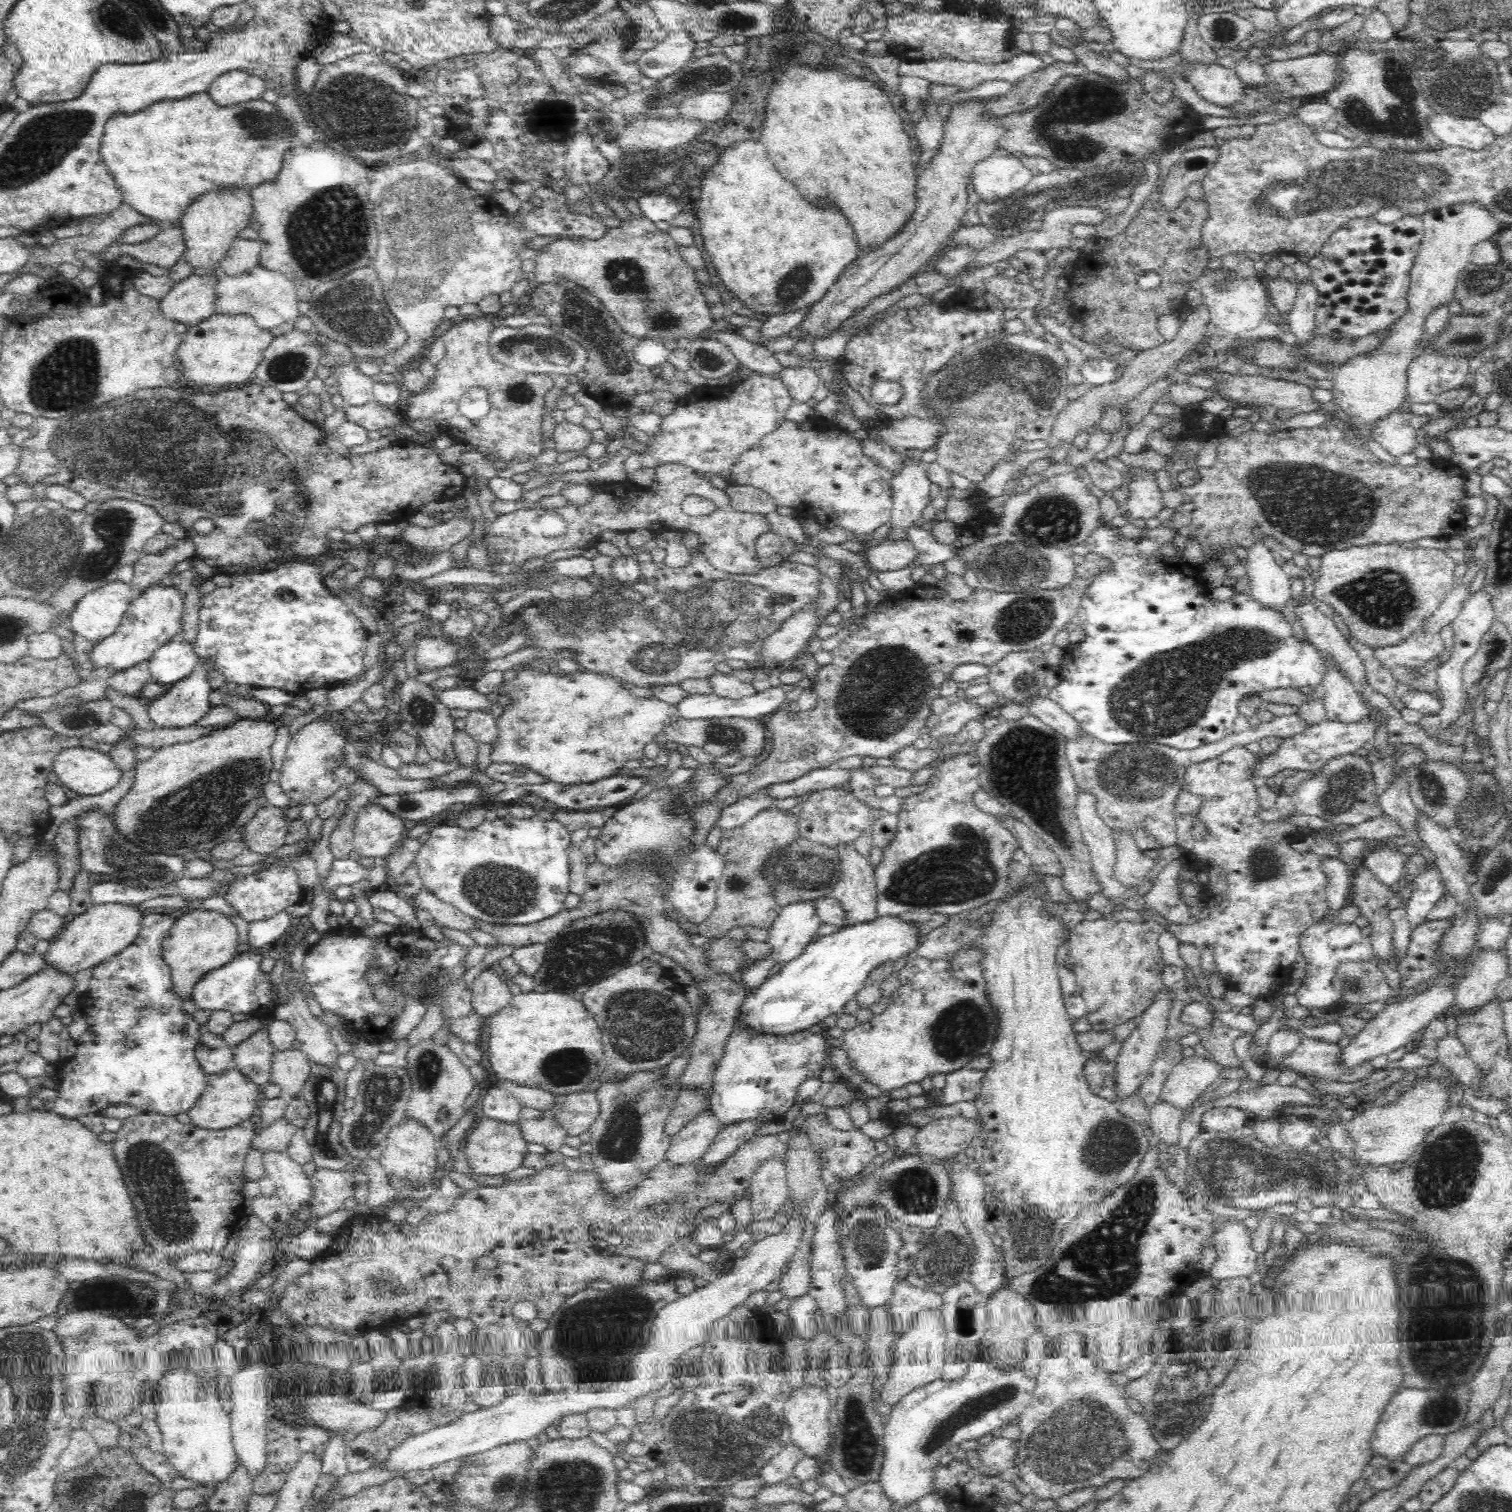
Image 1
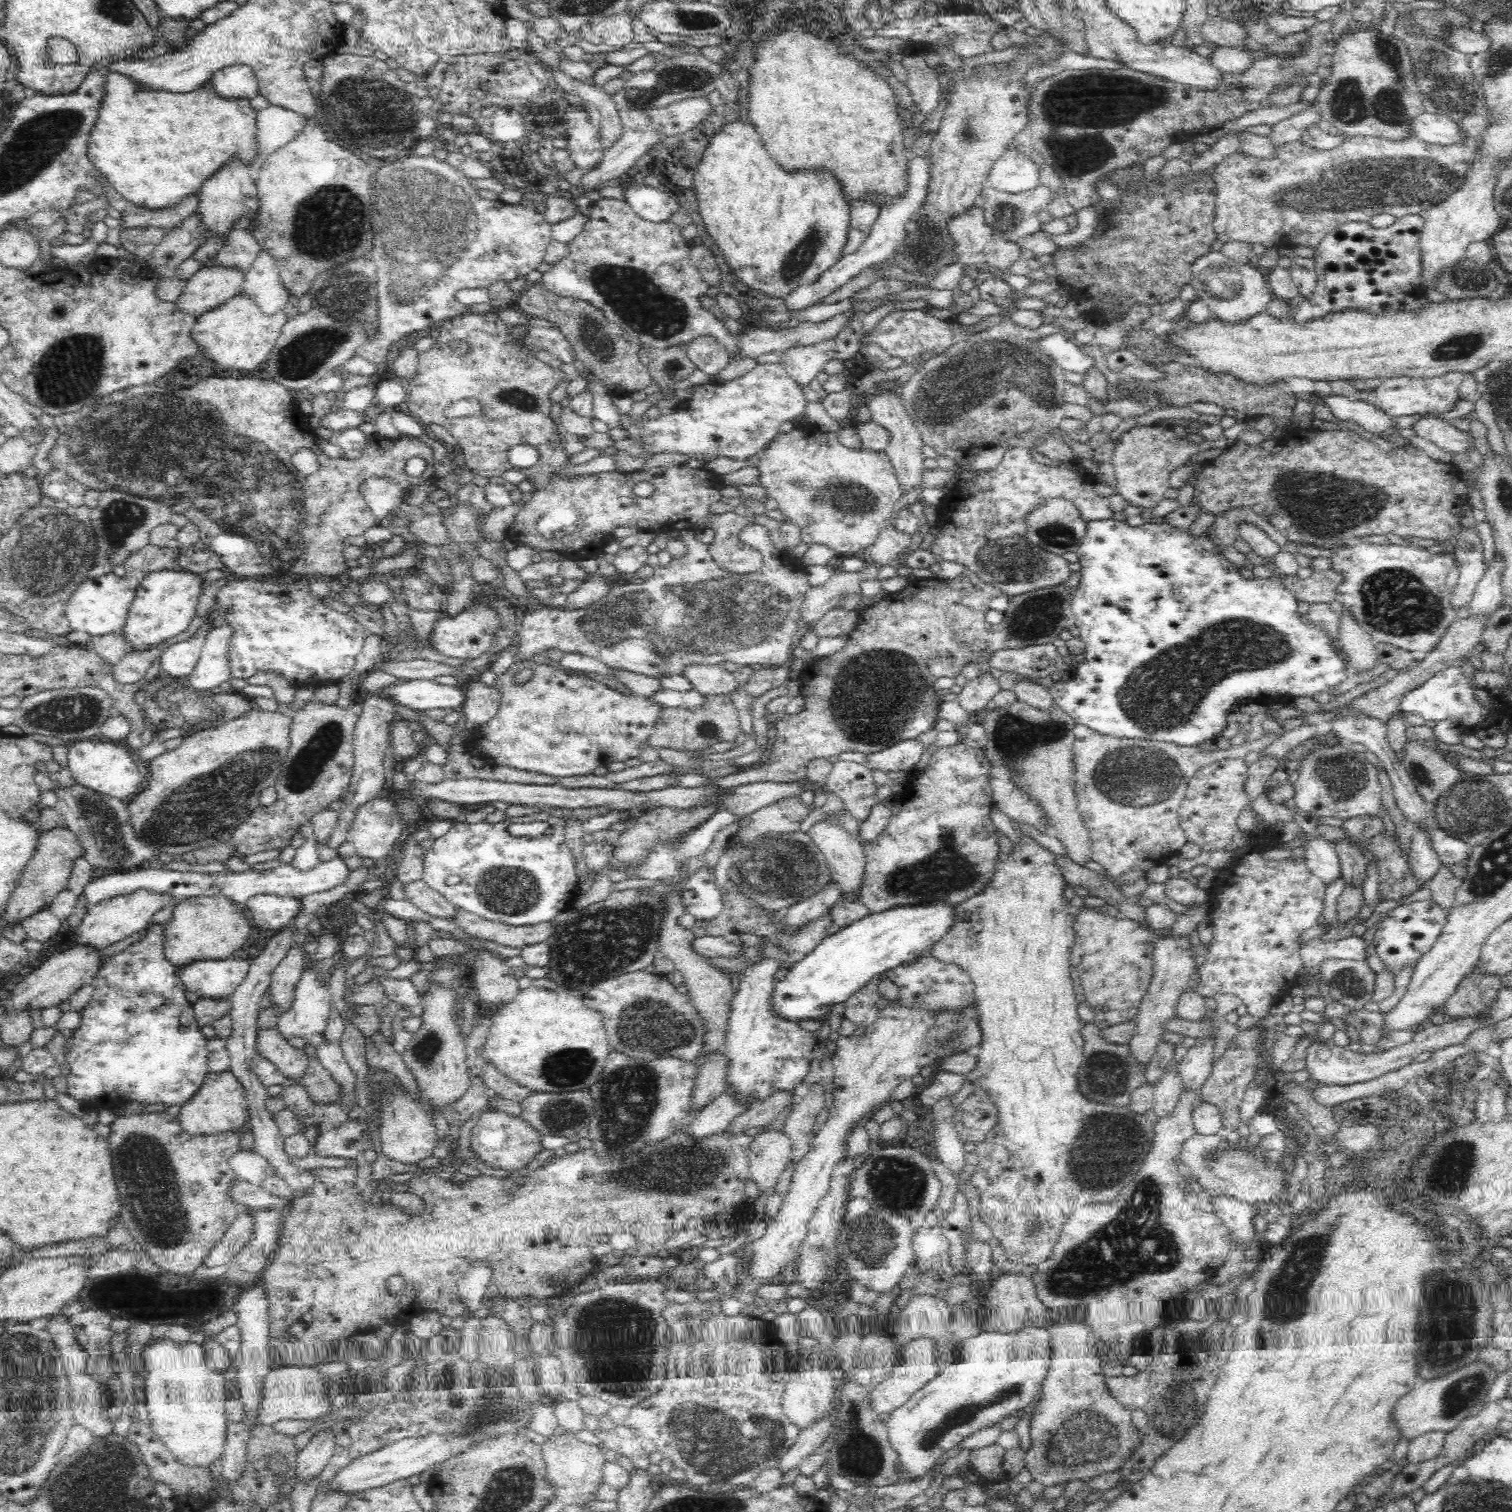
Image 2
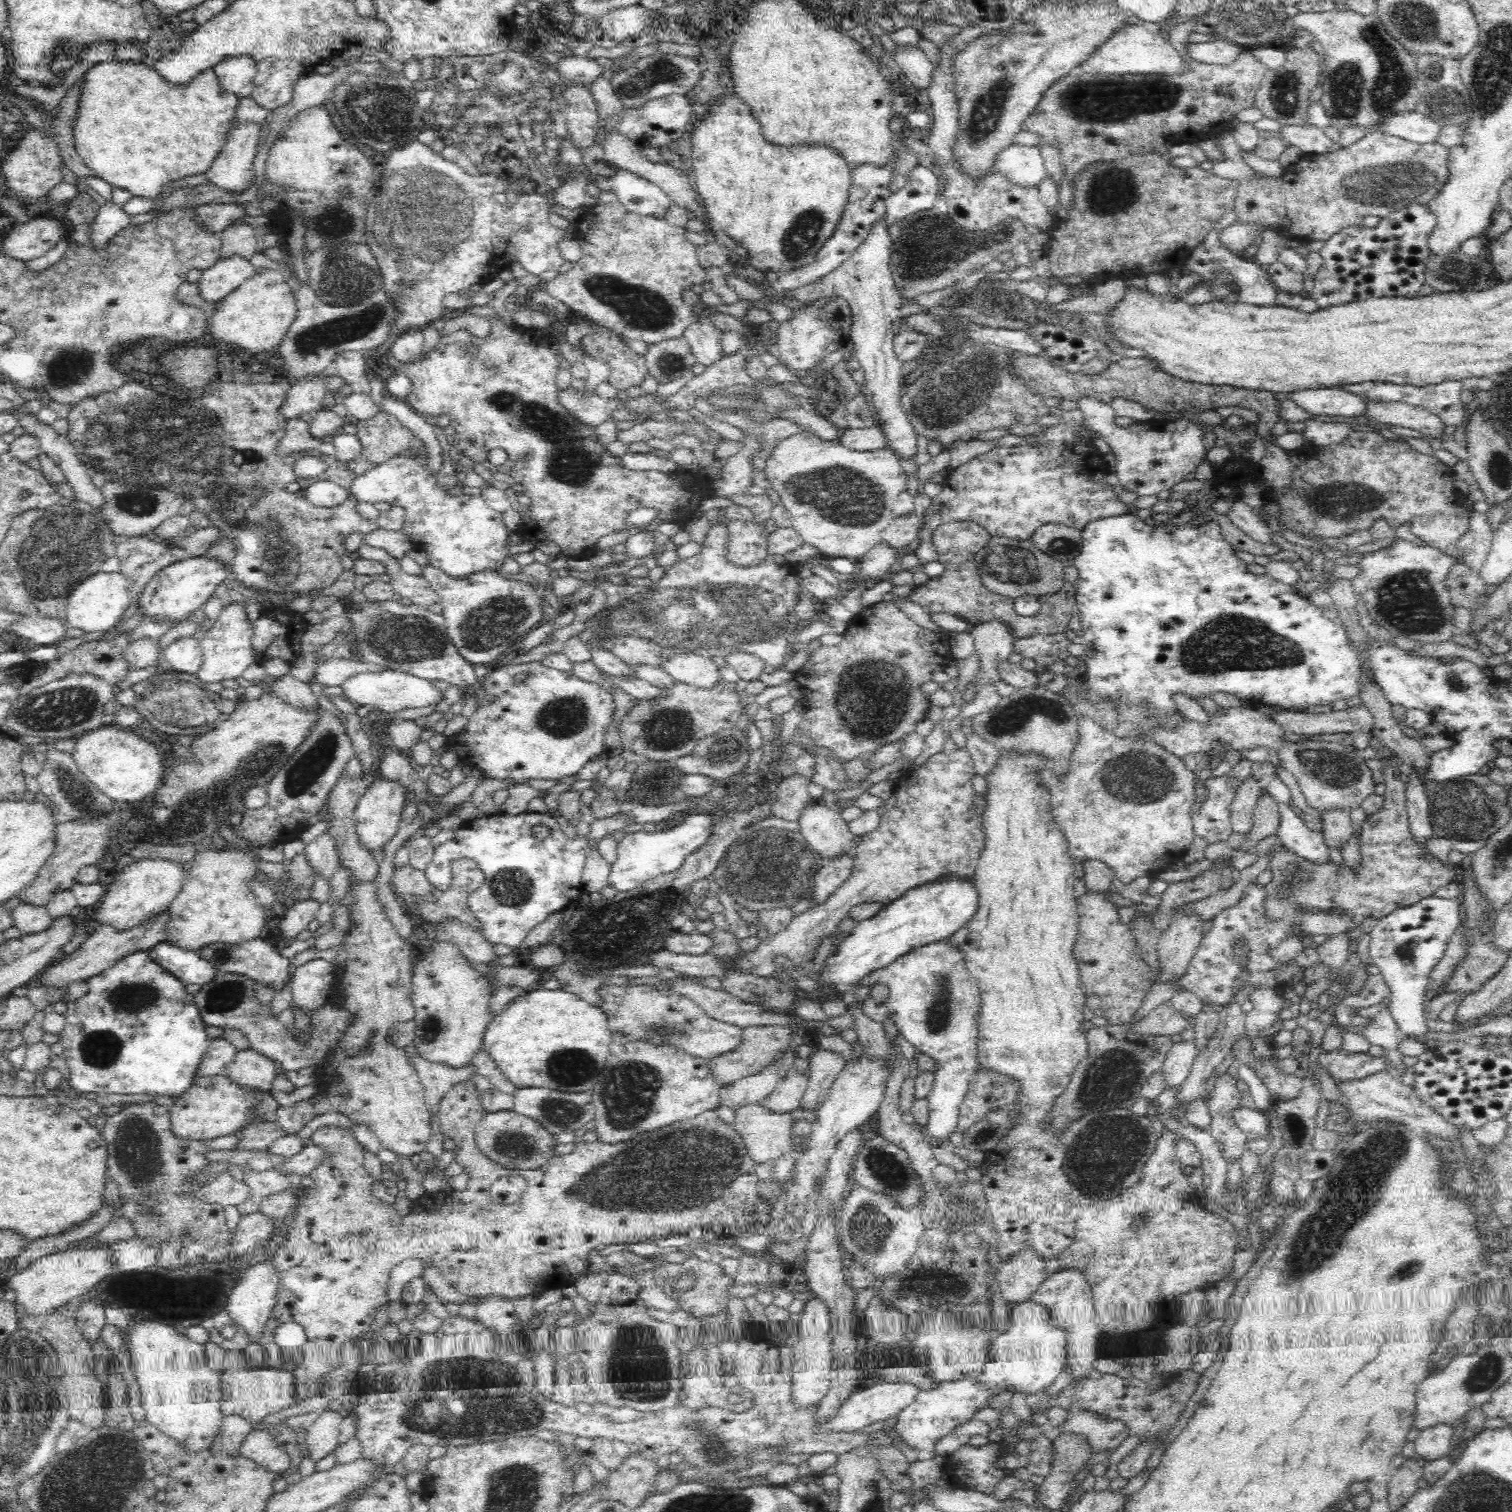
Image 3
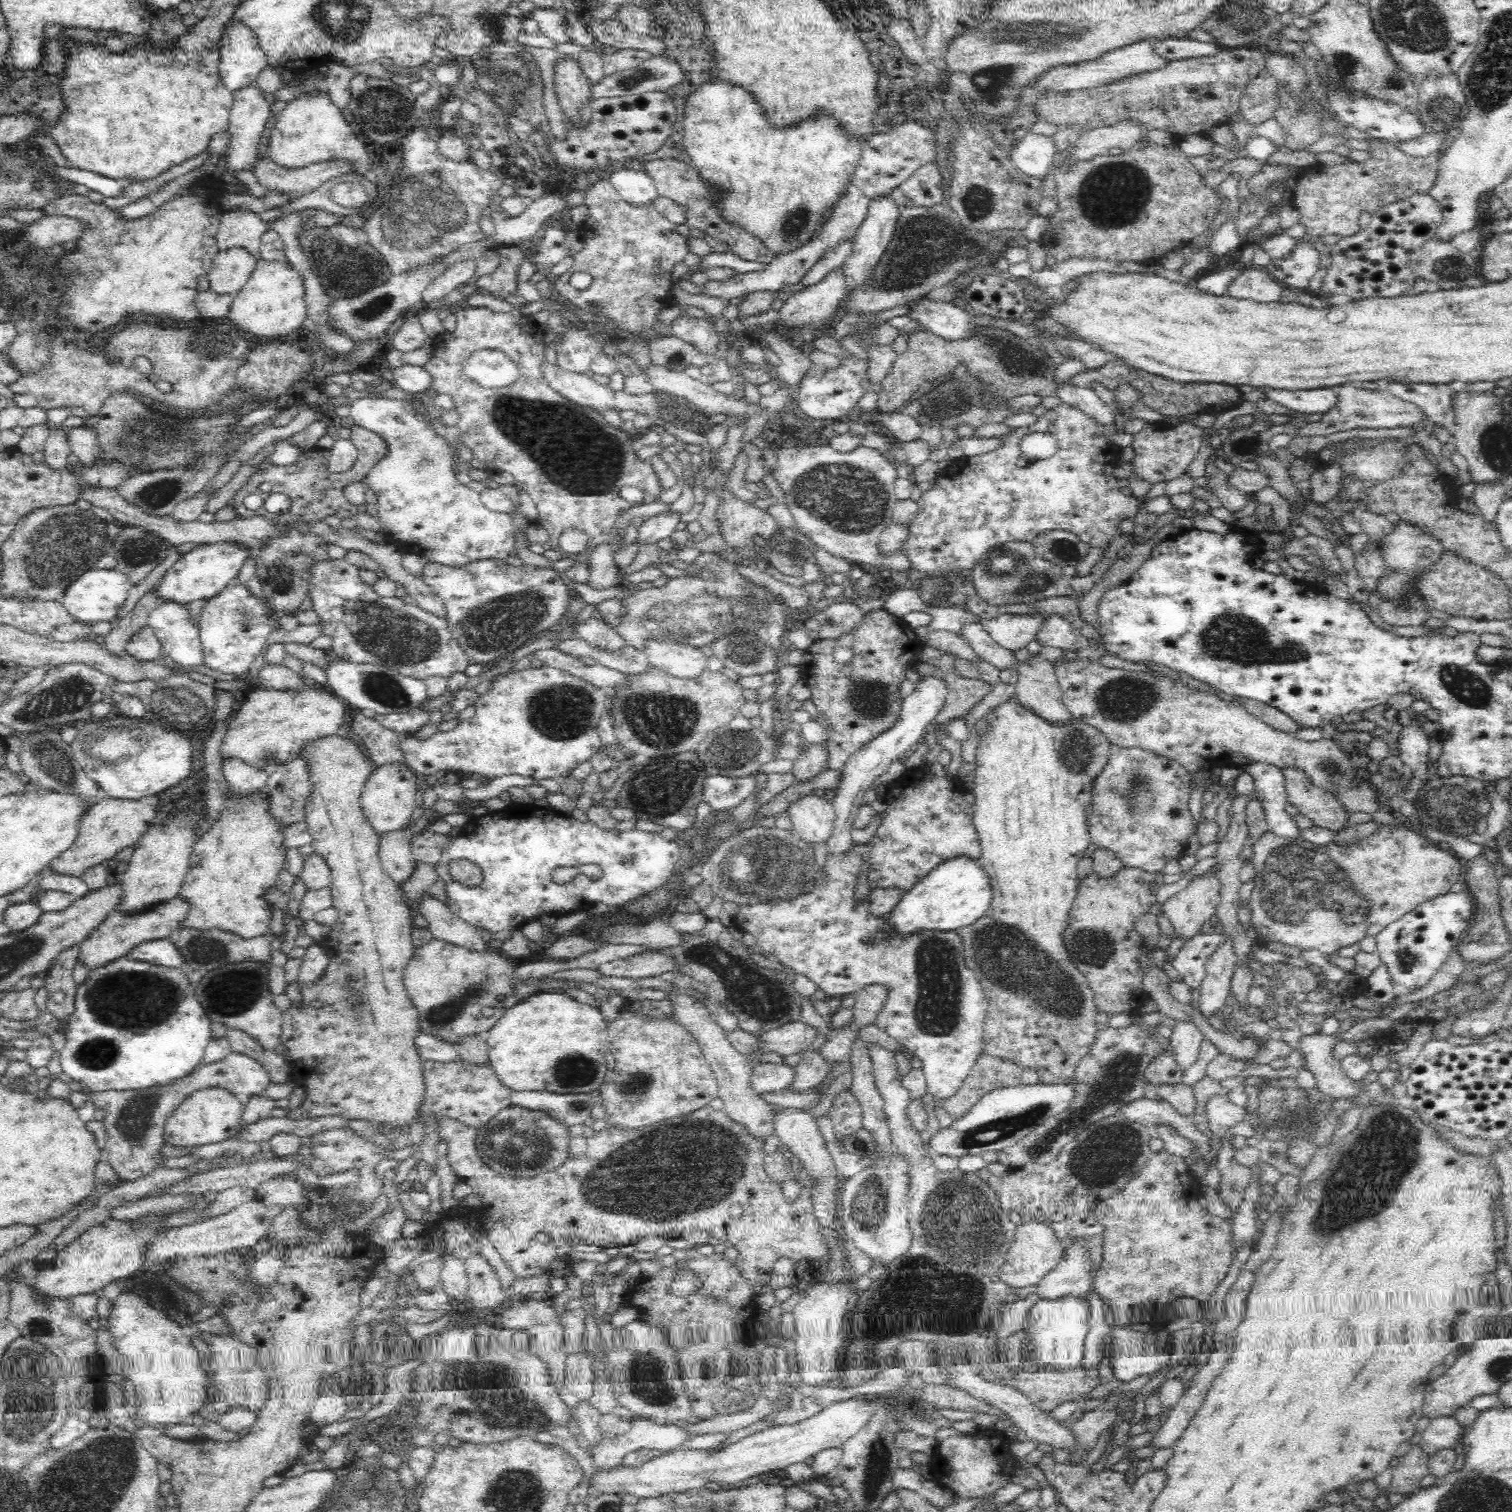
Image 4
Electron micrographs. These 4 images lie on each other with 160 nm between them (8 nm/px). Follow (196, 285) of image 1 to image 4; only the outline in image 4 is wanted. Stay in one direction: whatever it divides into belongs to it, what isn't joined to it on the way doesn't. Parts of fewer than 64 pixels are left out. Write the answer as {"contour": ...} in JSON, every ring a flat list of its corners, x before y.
{"contour":[[243,248,219,251,207,274,209,290,216,295,236,294,246,284,256,265,254,255]]}

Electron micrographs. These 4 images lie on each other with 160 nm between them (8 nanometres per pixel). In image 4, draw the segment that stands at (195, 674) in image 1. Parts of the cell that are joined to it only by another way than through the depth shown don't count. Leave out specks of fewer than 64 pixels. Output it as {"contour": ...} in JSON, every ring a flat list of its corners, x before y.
{"contour":[[236,586,214,596,204,606,198,626,204,664,220,674,246,674,250,664,262,654,268,635,276,628,274,611,264,599,254,597,246,586]]}

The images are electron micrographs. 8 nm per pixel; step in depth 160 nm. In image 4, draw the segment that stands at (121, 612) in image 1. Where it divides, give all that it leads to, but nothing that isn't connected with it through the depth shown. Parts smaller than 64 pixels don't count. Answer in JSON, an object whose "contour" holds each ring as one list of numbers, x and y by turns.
{"contour":[[114,569,86,570,70,584,69,590,64,594,61,603,65,609,72,615,74,620,84,626,90,626,94,622,114,623,114,616,118,610,124,606,124,601,128,598,129,592,133,588,128,577]]}

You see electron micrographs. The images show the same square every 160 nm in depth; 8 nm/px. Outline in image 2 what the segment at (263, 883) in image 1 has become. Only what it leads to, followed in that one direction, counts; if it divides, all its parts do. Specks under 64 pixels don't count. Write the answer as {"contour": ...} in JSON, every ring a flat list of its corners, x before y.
{"contour":[[259,894,251,896,243,908,249,919,268,935,291,925,300,903,301,899,292,895]]}

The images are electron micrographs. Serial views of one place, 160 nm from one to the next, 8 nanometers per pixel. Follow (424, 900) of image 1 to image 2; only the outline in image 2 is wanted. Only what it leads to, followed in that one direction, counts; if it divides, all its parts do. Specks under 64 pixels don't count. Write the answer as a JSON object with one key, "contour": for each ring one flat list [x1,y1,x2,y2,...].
{"contour":[[422,879,403,887,406,900,420,912,431,916,433,920,455,920,456,907,439,892,432,890]]}

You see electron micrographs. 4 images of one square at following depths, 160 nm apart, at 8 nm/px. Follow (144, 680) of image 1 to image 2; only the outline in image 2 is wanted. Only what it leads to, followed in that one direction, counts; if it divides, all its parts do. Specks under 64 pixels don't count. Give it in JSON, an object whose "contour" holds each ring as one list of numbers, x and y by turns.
{"contour":[[144,650,144,652,130,652,111,670,112,678,128,686,128,684,136,684,140,682,146,674,148,668,154,662,154,653,152,650]]}

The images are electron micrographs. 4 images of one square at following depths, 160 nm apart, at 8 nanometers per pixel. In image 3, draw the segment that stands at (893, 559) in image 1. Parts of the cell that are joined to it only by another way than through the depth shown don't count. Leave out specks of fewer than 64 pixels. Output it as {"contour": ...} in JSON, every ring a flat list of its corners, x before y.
{"contour":[[916,511,910,512,908,518,894,517,894,520,880,533,880,543,888,548,901,550,907,548,919,536,919,526,922,520,916,516]]}

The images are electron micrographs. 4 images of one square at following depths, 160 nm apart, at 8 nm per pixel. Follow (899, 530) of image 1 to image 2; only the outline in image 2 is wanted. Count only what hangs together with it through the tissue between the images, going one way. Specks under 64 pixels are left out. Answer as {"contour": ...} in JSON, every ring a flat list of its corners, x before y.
{"contour":[[878,391,876,395,869,398,866,407,869,409,872,420,876,421,880,426,886,427,888,433,890,433,889,446,883,452,888,456,892,467,894,467,899,490,902,491,902,496,904,497,923,485,922,470,925,468,924,462,926,459,921,452,924,445,922,435,913,420,905,412,900,394,897,394,897,392]]}

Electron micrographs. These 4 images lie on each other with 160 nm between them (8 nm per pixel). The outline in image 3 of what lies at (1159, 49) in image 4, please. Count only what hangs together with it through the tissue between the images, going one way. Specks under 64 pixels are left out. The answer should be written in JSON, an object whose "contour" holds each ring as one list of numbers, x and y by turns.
{"contour":[[1220,39,1216,41,1188,43,1188,55,1200,64,1228,66,1238,60,1244,49,1230,42]]}

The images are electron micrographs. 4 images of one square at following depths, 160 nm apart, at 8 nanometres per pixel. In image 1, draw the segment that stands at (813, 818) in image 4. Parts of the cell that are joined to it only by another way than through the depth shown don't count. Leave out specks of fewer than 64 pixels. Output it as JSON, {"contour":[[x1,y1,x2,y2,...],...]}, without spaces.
{"contour":[[840,846,839,854,842,858,842,880,834,886,832,892,829,894,833,896,843,908,844,926,839,928,851,928,863,923,872,923,878,918,876,904,878,904,878,891,876,891,876,881,874,880,875,870,870,867,869,860,866,860,860,856,860,854,854,851,854,846]]}

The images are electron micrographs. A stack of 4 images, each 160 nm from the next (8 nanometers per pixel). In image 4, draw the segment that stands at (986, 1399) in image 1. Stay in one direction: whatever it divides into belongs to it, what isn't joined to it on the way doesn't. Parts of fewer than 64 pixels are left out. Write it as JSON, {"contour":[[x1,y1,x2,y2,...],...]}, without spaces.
{"contour":[[1080,1299,1040,1300,1026,1316,1026,1340,1024,1340,1024,1362,1050,1372,1064,1372,1081,1365,1084,1357,1085,1338,1090,1330,1090,1308]]}

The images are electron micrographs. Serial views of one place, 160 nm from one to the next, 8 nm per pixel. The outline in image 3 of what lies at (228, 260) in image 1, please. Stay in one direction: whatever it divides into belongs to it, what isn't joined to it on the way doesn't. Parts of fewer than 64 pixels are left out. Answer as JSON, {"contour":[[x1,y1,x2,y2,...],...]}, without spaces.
{"contour":[[235,222,225,227,221,237,221,258,241,256,250,260,256,252,257,240,251,225]]}

